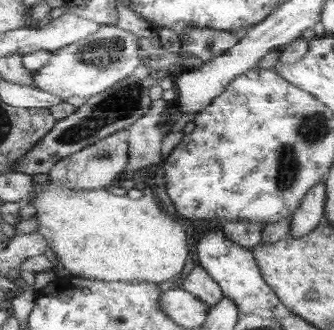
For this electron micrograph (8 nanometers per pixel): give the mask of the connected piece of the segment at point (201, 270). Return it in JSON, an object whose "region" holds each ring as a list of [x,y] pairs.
{"region":[[[199,262],[195,263],[194,268],[184,278],[181,287],[200,297],[200,300],[210,305],[210,308],[214,308],[225,297],[220,284]]]}

